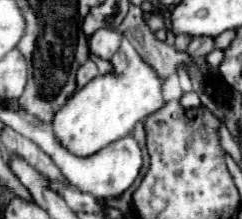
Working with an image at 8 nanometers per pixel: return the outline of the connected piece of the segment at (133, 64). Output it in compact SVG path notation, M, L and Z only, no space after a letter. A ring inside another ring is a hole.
M123 38L121 48L109 62L113 66L111 72L97 76L87 86L79 88L71 100L55 114L55 136L77 156L91 156L113 140L127 136L133 132L137 122L165 106L163 80L155 68L137 54L127 38Z

